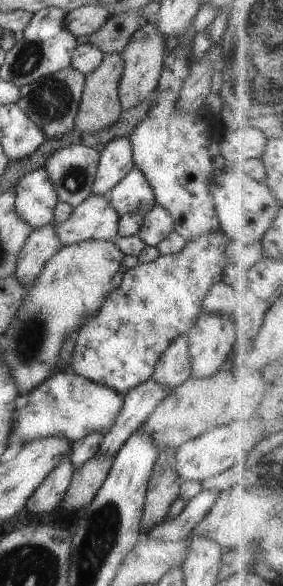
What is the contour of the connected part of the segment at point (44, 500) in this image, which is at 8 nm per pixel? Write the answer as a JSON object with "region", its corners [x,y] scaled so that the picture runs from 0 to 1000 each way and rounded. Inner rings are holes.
{"region":[[[247,776],[226,778],[212,785],[212,792],[106,843],[88,865],[117,877],[184,874],[226,850],[226,841],[240,836],[261,804],[261,792],[247,785]]]}

